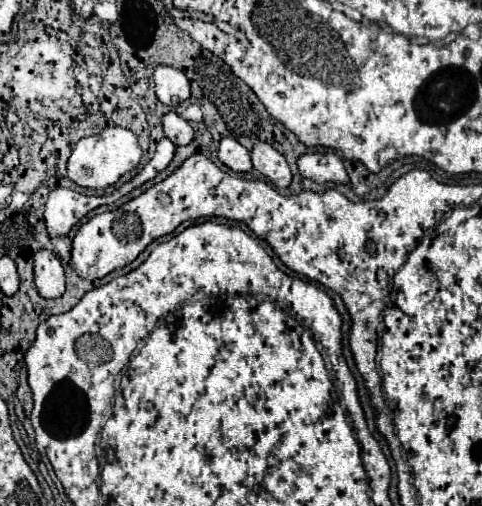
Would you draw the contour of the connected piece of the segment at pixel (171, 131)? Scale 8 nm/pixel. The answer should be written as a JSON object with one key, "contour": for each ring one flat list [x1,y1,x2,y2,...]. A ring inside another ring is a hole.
{"contour":[[168,112,162,118,162,126,164,126,166,138,170,138,176,146,190,144,194,138,194,128,184,118,180,118,176,112]]}

